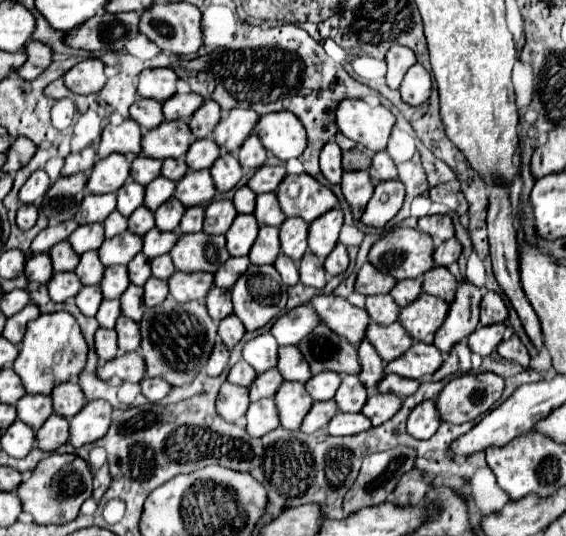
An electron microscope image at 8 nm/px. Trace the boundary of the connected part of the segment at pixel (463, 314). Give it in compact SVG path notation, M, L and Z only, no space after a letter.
M461 283L457 299L451 303L449 315L435 335L435 347L447 355L453 345L469 337L479 327L479 303L483 293L473 287L473 283Z

